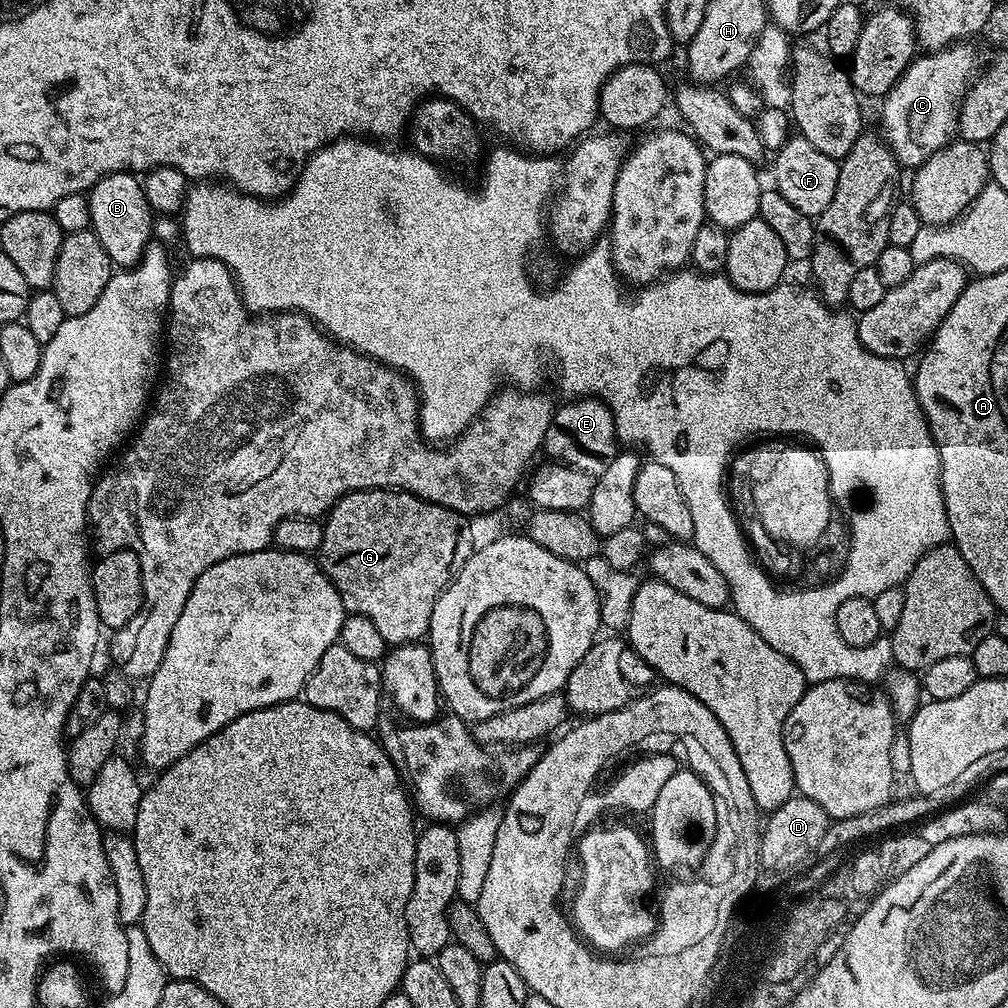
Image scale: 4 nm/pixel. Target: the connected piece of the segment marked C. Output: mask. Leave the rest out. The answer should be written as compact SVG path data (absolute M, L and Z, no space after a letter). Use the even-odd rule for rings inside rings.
M957 42L947 48L917 55L900 81L883 97L884 109L880 112L880 120L884 123L882 135L905 169L919 168L957 135L958 105L978 72L976 52L970 45Z

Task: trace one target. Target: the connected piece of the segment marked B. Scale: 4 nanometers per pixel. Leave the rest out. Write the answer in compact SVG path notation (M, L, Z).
M112 172L101 178L87 193L90 206L90 228L106 250L113 265L127 270L140 262L140 255L148 249L152 236L154 213L149 208L141 181L133 173Z

